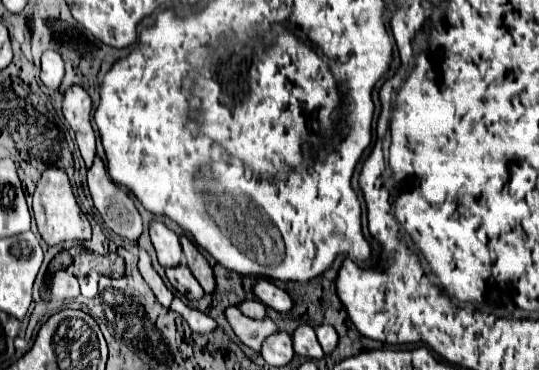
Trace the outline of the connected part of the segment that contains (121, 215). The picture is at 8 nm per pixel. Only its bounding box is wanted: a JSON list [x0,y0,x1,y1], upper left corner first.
[88,155,142,239]

